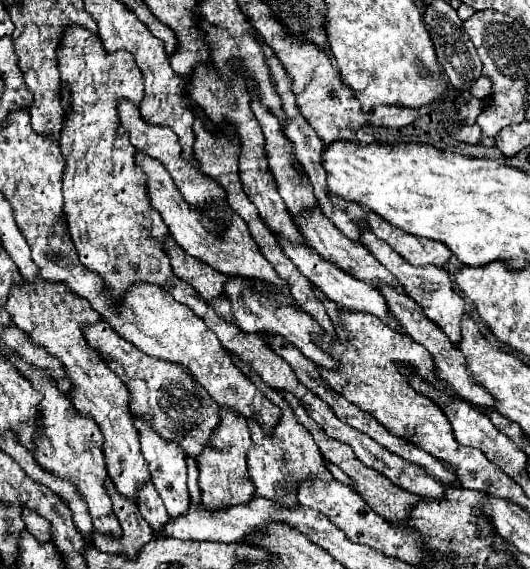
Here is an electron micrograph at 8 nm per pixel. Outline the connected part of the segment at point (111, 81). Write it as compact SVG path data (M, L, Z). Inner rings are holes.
M72 27L66 29L66 35L62 35L62 43L58 47L58 69L62 83L70 87L70 103L68 103L68 117L62 125L62 137L60 137L60 149L66 159L66 173L64 173L64 215L68 223L70 237L76 245L76 251L80 255L80 263L88 269L100 273L100 277L106 281L106 287L120 295L120 291L126 291L132 283L148 281L158 283L160 287L168 290L174 299L187 305L196 315L204 319L204 323L220 339L220 343L234 351L244 363L250 363L254 371L274 389L292 393L302 407L308 411L308 415L322 427L322 431L346 445L352 447L354 455L370 469L380 471L386 475L394 485L416 493L416 495L442 495L444 487L426 475L424 469L420 469L414 463L406 463L406 459L386 451L386 447L374 443L368 435L362 435L360 431L354 431L352 427L346 427L332 411L318 399L314 393L310 393L298 379L294 379L294 373L282 359L274 355L262 343L262 337L258 333L238 335L234 327L223 319L218 319L206 307L206 301L200 297L194 287L188 283L178 281L178 277L170 271L170 261L166 259L166 253L162 251L162 243L166 241L168 227L164 225L160 213L150 205L148 197L148 185L146 175L136 165L134 155L136 147L128 139L128 131L120 129L120 117L118 117L118 103L122 99L134 103L140 107L140 101L144 97L144 83L142 73L136 67L136 61L130 53L106 53L100 39L92 35L84 27Z

